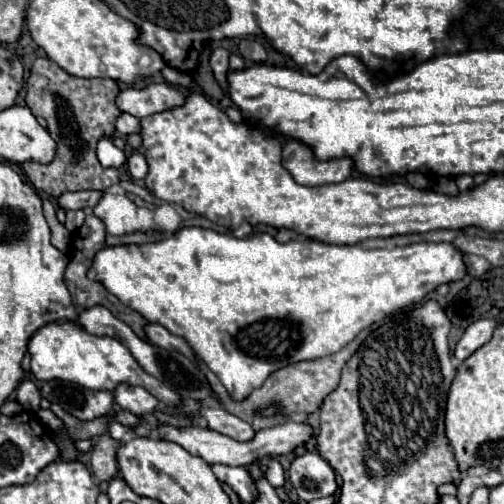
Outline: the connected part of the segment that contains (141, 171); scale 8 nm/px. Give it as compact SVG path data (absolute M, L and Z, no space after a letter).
M135 152L135 154L127 160L127 166L129 166L129 172L131 172L131 176L133 176L135 180L143 180L143 178L147 176L149 166L147 166L147 160L145 160L143 154Z

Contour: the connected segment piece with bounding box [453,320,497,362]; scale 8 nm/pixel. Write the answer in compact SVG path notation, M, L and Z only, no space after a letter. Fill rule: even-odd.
M477 320L477 322L473 322L473 324L465 330L463 338L457 342L455 352L453 352L455 358L457 358L459 362L463 362L463 360L469 358L477 348L481 348L483 344L487 344L487 342L491 340L491 334L493 334L495 326L497 326L495 320Z

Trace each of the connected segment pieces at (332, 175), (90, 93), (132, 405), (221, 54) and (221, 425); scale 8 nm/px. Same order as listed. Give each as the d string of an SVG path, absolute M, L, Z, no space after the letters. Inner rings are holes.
M291 140L283 148L283 166L293 174L295 182L303 186L319 186L347 180L353 170L353 160L351 158L319 160L315 158L311 146L299 140Z
M37 58L31 76L27 80L27 96L25 102L31 106L35 116L47 120L49 134L57 142L55 160L51 164L35 164L25 162L23 170L35 190L45 190L49 196L59 198L65 192L77 190L107 190L113 184L119 184L119 172L111 168L103 168L97 160L97 142L101 138L115 136L115 120L121 110L115 104L115 96L119 94L119 84L113 80L87 80L75 78L61 70L49 58Z
M119 384L115 390L115 402L137 416L147 416L153 414L159 400L155 400L155 396L151 396L145 388L139 386L127 386L127 384Z
M217 48L211 58L209 58L209 64L211 64L211 70L213 70L213 76L217 80L217 84L227 90L227 72L229 72L229 50L225 48Z
M221 406L219 408L203 408L201 416L209 422L211 430L225 434L237 442L247 442L247 440L253 440L253 436L255 436L255 430L247 422L229 414Z

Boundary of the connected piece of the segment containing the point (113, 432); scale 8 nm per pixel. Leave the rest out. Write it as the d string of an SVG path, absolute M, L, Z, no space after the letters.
M112 422L109 426L109 433L115 440L127 440L131 437L136 437L132 429L126 428L118 422Z

